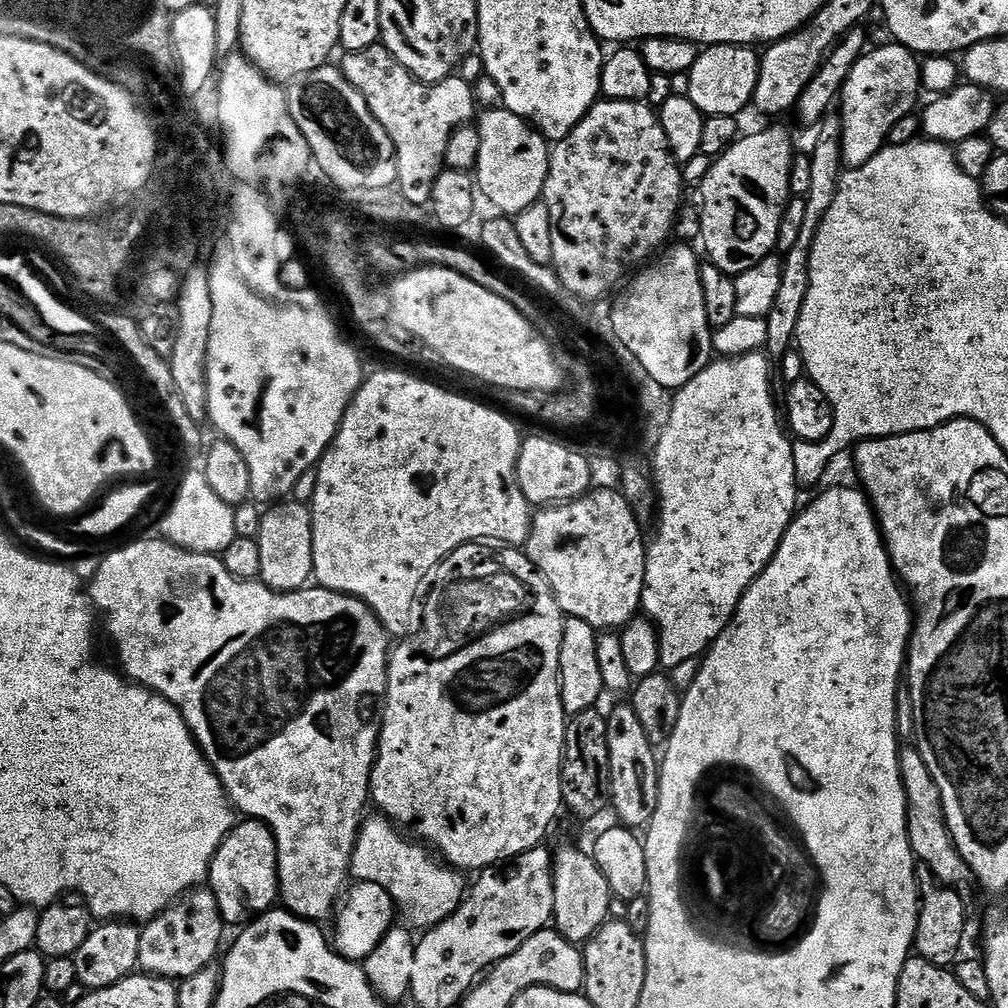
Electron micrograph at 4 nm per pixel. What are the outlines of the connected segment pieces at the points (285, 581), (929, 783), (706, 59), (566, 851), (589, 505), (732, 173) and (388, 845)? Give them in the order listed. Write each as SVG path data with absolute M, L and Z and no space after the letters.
M276 502L264 512L262 530L256 536L262 554L259 583L275 592L296 592L313 579L314 512L307 504Z
M901 747L900 773L908 799L908 833L912 852L923 867L925 864L940 879L937 881L941 885L960 886L964 879L969 879L970 873L952 841L942 806L942 794L938 794L938 782L934 782L926 762L922 762L922 754L915 747Z
M709 44L701 51L694 66L688 74L688 97L694 106L705 116L732 116L739 117L739 112L744 107L752 104L752 95L758 86L758 74L760 73L761 53L755 47L746 44Z
M566 846L556 850L552 862L552 881L554 882L554 927L571 944L583 946L603 924L609 923L609 910L613 898L602 870L593 862L589 853Z
M608 488L595 492L563 504L541 507L532 517L526 554L532 565L547 578L565 617L578 618L597 630L622 630L642 608L640 599L648 557L645 529L632 513L623 492L611 492Z
M764 128L749 136L741 135L711 161L712 169L705 174L704 185L700 188L700 196L704 199L704 209L700 212L700 232L704 235L707 259L717 264L726 275L733 278L741 276L777 251L776 239L792 190L793 163L794 144L790 132L788 136L784 128Z
M368 818L361 823L356 849L352 852L351 875L357 881L378 883L384 887L395 900L399 911L404 911L420 930L442 923L450 914L454 914L463 900L466 891L465 877L437 859L423 843L411 844L391 820L379 819Z

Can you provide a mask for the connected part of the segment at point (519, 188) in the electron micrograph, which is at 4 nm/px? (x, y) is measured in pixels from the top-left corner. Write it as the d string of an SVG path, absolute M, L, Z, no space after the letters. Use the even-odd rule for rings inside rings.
M503 106L483 112L478 116L480 149L474 169L474 180L483 199L485 196L500 211L497 213L515 218L522 210L526 210L543 197L550 144L532 125Z

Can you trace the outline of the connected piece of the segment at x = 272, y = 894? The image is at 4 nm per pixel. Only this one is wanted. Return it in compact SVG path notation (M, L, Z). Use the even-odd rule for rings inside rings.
M251 818L234 824L211 861L208 877L209 891L218 899L225 925L241 927L264 915L280 896L277 844L272 829Z

